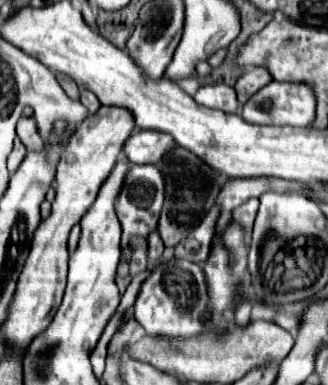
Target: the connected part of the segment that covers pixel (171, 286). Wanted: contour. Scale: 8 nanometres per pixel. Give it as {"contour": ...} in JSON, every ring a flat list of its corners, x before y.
{"contour":[[165,248,161,266,157,266,141,284,141,290,133,304,135,320,151,336,191,336,203,332,201,314,207,306,207,284,203,270,199,264,183,258,173,258,173,250,175,248]]}

